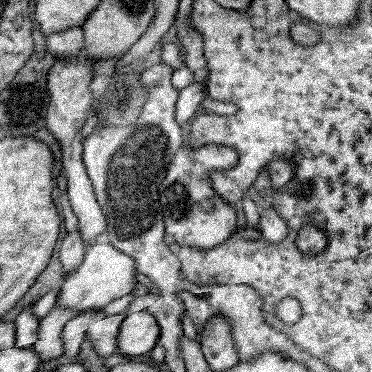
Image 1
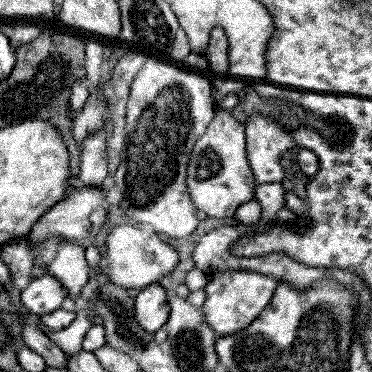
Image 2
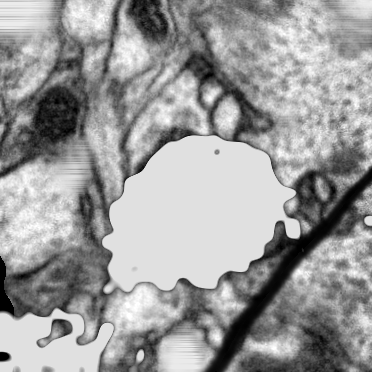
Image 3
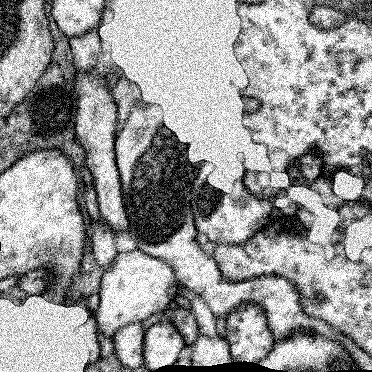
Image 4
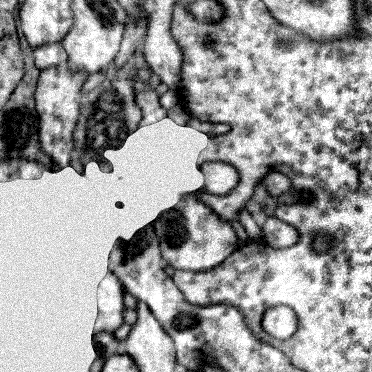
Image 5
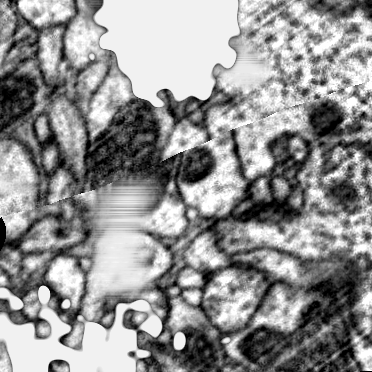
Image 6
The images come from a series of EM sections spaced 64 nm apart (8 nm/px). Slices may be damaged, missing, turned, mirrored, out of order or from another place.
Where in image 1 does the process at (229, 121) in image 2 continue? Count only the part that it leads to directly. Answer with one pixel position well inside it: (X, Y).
(197, 217)

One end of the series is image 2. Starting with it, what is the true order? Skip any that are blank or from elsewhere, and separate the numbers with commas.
2, 6, 3, 4, 1, 5

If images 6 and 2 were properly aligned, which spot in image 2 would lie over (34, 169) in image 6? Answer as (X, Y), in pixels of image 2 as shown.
(69, 149)

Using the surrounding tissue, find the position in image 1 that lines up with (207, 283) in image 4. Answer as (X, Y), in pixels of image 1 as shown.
(172, 281)

